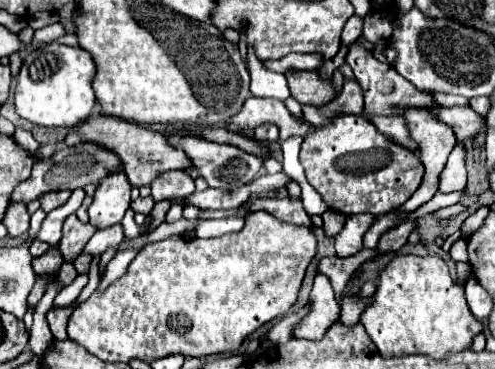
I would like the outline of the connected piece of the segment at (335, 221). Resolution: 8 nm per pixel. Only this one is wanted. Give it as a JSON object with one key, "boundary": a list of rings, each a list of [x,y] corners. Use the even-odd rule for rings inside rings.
{"boundary":[[[328,209],[323,215],[323,228],[325,233],[329,237],[335,237],[337,233],[343,228],[345,221],[347,219],[346,215],[341,215],[341,213],[335,213]]]}

